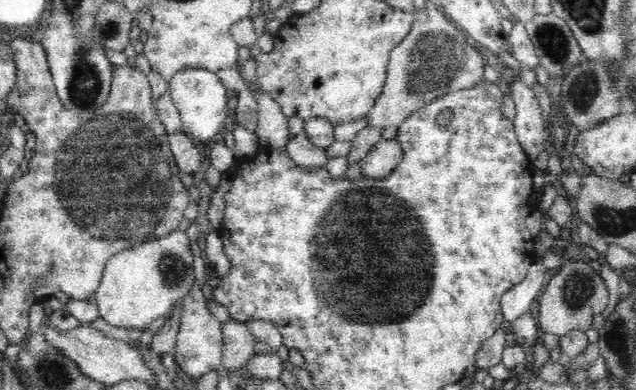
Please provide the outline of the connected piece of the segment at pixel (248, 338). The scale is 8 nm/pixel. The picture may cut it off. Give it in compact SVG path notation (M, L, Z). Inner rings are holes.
M231 319L222 325L224 349L221 369L225 372L243 371L244 365L256 355L254 346L257 339L253 338L245 322Z

